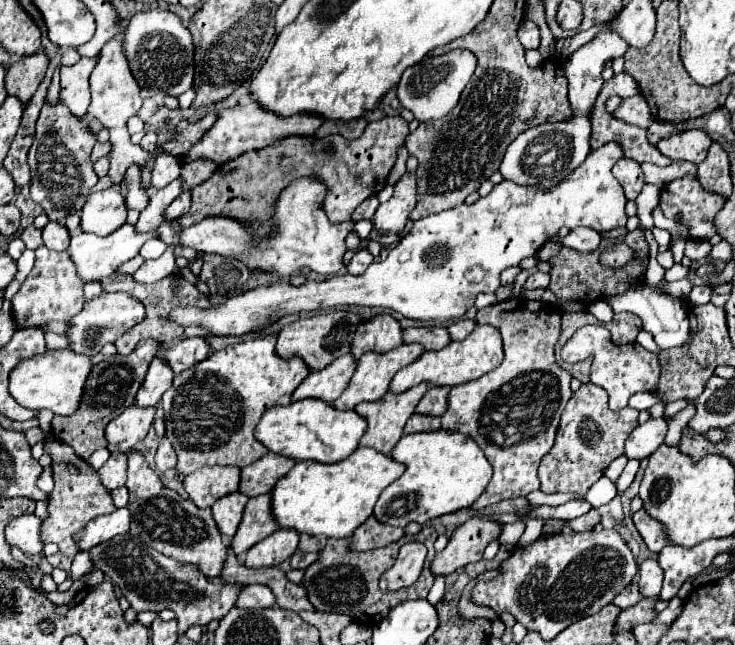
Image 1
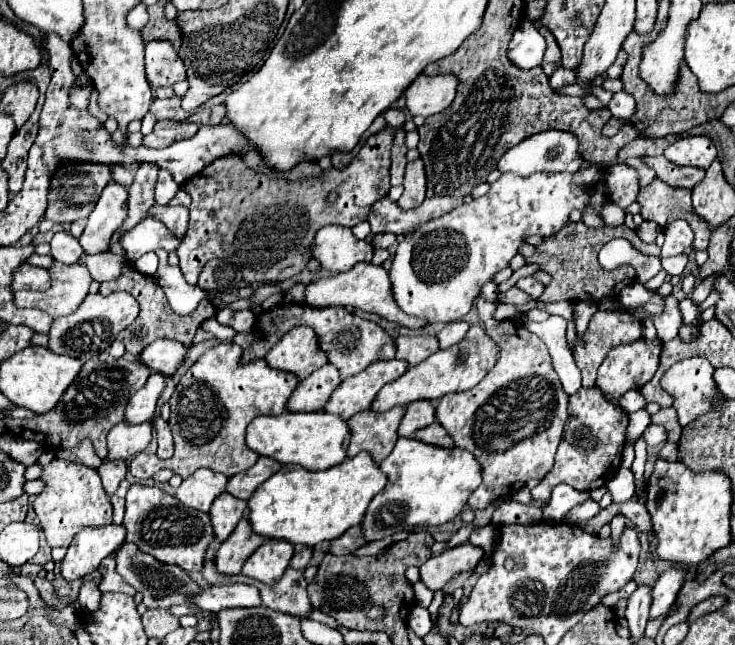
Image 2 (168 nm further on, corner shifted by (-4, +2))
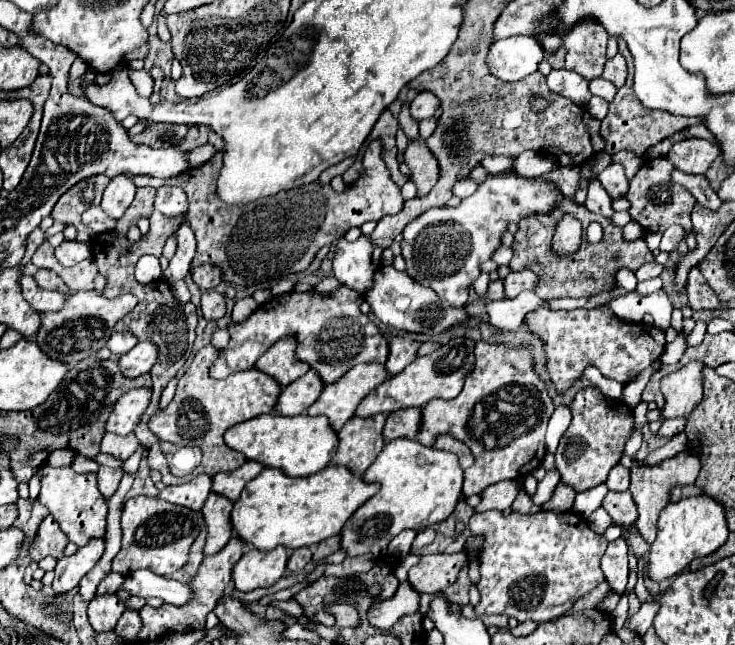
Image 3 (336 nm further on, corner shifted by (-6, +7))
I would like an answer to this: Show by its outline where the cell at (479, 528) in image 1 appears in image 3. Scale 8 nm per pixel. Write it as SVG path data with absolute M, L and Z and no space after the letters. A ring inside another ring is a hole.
M465 550L457 554L427 554L421 556L419 564L409 570L409 584L419 592L437 594L451 586L461 570L467 564Z

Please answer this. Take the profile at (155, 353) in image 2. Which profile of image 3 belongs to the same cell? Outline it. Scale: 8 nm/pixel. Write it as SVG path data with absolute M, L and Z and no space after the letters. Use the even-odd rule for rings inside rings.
M139 342L133 350L119 356L119 370L125 378L137 378L151 370L157 360L157 348L153 342Z

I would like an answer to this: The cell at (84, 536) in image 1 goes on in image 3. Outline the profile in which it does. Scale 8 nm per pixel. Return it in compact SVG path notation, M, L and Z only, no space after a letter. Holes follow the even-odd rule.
M95 538L87 546L79 548L77 554L61 558L55 568L53 590L57 594L65 594L77 588L81 578L99 562L99 558L103 556L103 550L105 550L105 540Z

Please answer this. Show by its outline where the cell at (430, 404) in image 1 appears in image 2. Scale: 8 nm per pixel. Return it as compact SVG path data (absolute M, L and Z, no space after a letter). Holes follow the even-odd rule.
M421 399L417 403L409 403L405 417L399 425L399 435L401 437L411 437L417 429L427 427L435 421L435 403L429 399Z

